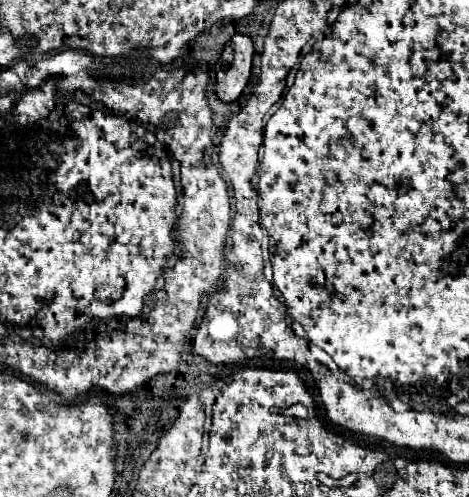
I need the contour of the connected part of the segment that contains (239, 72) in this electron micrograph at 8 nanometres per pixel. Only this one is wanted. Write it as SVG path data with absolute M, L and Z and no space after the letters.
M235 34L227 42L215 66L215 72L217 72L215 94L221 102L235 102L241 96L251 76L253 54L255 54L253 42L245 34Z

